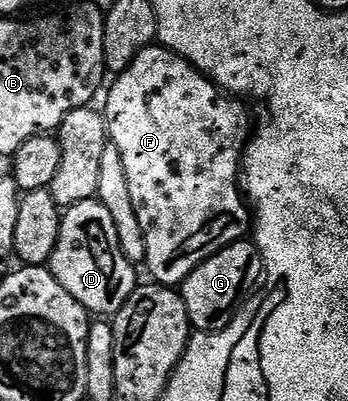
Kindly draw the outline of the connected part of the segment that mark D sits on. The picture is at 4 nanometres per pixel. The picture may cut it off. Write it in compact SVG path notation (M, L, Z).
M97 199L85 200L76 206L65 209L62 212L62 225L56 242L56 250L50 259L49 269L55 278L86 307L87 312L98 318L110 318L122 309L124 302L134 292L140 283L137 276L136 266L128 258L124 258L124 250L120 250L120 238L116 238L116 222L112 222L112 214Z

